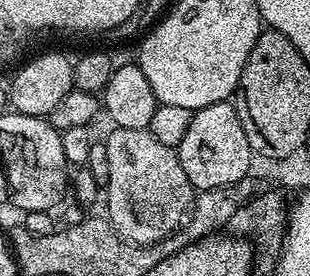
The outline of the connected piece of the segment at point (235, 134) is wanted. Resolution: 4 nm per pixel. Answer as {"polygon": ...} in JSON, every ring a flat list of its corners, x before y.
{"polygon":[[231,100,209,104,209,108,194,111,185,131,185,140,181,140,177,153,181,168,185,168,185,176,189,176,191,186,199,192,228,186,252,173,251,145]]}

